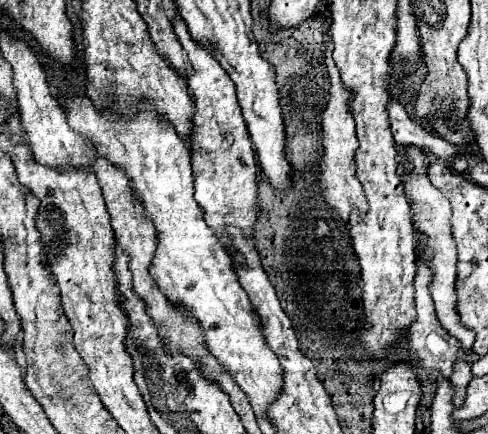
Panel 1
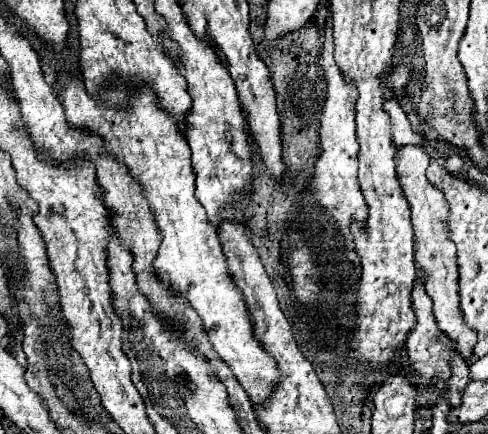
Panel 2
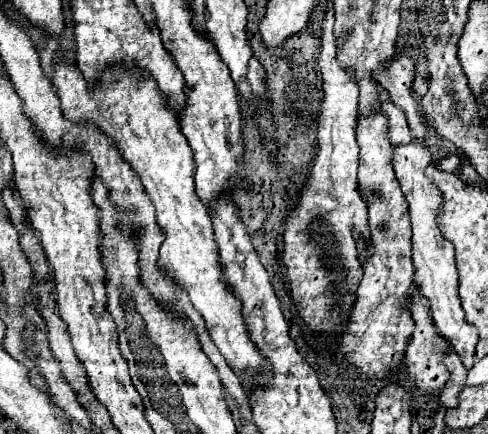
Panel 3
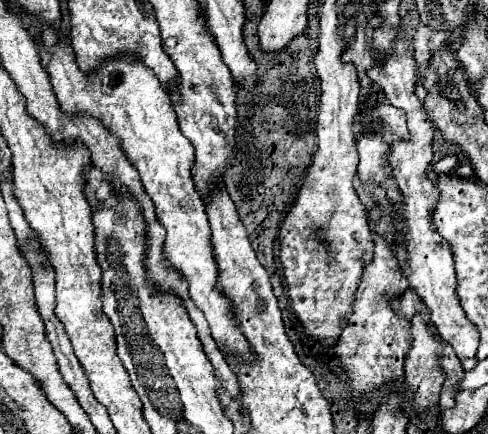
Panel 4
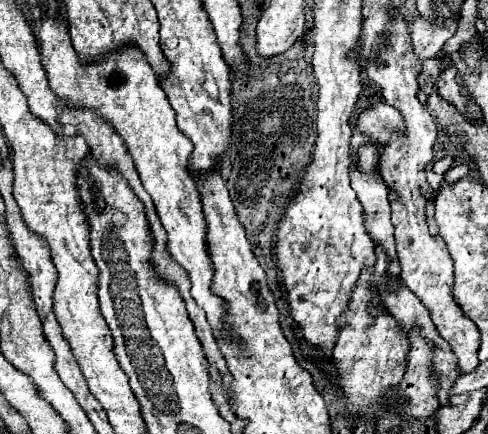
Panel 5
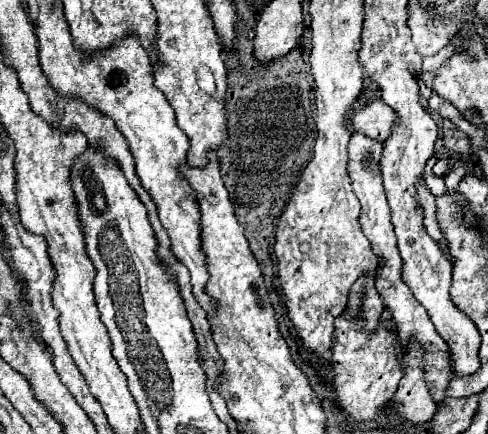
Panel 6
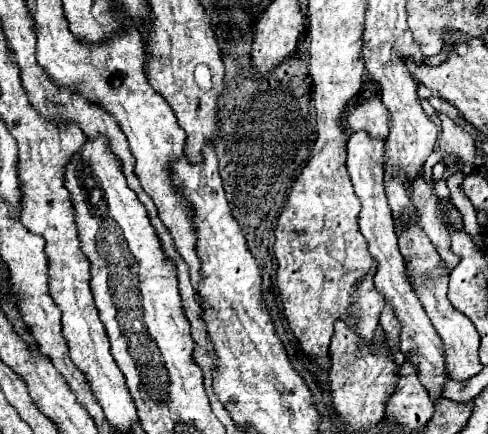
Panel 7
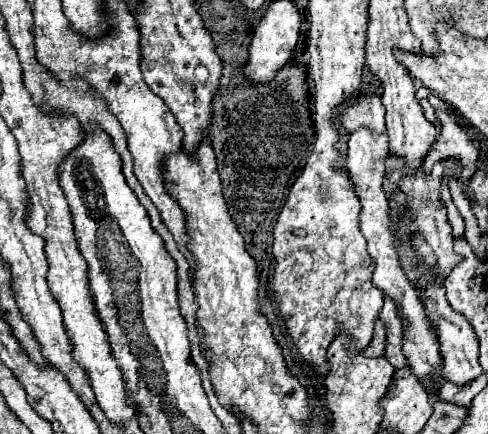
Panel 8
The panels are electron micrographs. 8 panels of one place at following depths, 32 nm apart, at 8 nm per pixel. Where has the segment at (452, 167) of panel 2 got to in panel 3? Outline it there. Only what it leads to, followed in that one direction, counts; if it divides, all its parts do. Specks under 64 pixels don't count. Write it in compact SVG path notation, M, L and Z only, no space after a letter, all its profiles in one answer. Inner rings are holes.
M448 154L448 156L440 162L440 168L442 168L444 172L458 172L460 166L462 166L462 160L460 160L458 154Z

